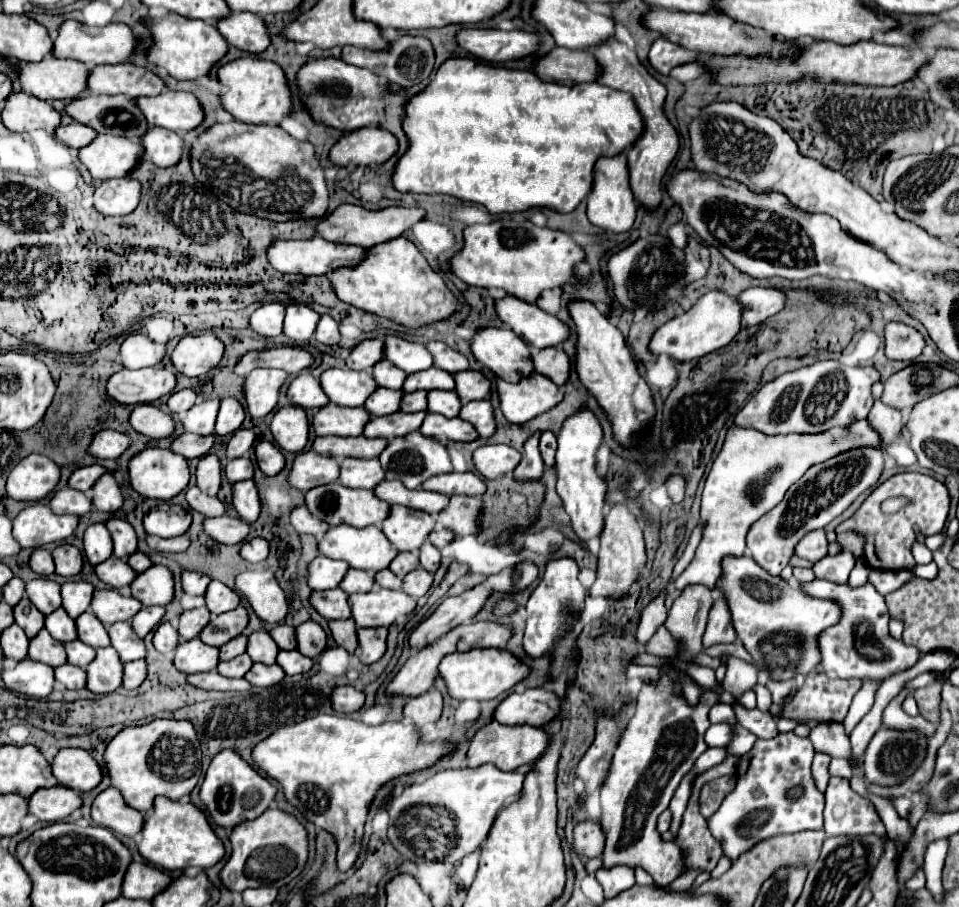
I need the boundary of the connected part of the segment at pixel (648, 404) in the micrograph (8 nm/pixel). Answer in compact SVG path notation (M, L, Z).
M569 300L567 312L575 324L575 334L577 334L575 370L579 374L579 380L609 414L613 422L615 438L627 444L631 436L639 432L655 416L651 390L647 382L639 376L637 364L633 360L631 350L625 344L623 334L617 330L615 324L609 322L609 318L603 312L597 310L593 302Z

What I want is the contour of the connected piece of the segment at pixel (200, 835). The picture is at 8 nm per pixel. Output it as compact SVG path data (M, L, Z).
M157 796L153 800L153 808L145 814L141 828L141 842L137 844L137 848L147 862L165 870L185 870L189 866L205 870L217 864L225 854L225 848L211 830L203 810L193 806L191 802L181 804L165 796Z

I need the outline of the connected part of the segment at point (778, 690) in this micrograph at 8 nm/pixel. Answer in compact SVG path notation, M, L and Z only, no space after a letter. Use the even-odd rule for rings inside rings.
M795 676L791 680L785 680L785 682L777 682L777 680L767 680L767 688L769 692L773 694L773 698L787 698L787 696L793 696L795 694L795 688L799 688L801 684L801 676Z

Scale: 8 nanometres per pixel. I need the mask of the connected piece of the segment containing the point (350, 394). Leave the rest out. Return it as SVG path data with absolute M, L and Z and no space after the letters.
M329 368L321 374L319 382L329 402L339 406L363 406L367 396L377 388L369 370L355 372L349 368Z

